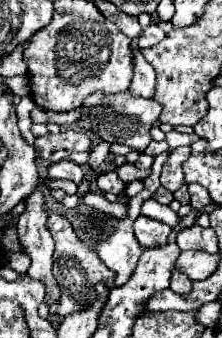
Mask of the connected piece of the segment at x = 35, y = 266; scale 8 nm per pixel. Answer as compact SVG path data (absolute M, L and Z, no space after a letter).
M36 189L26 197L26 209L18 217L16 225L18 225L20 243L24 245L26 253L32 259L28 275L46 285L46 303L52 305L58 299L58 285L54 283L52 277L54 241L46 223L48 223L48 211L46 211L44 193Z

